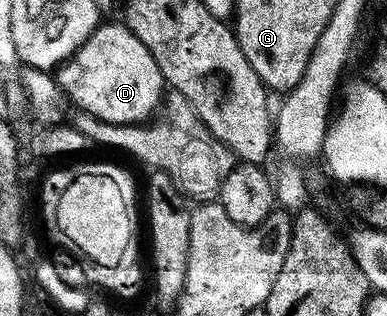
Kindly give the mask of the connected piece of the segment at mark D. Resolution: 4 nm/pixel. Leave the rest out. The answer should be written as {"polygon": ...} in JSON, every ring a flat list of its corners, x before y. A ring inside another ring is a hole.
{"polygon":[[105,20,85,43,55,71,62,95,78,107,78,111,111,124,144,124,157,113,167,83,155,56,120,21]]}

